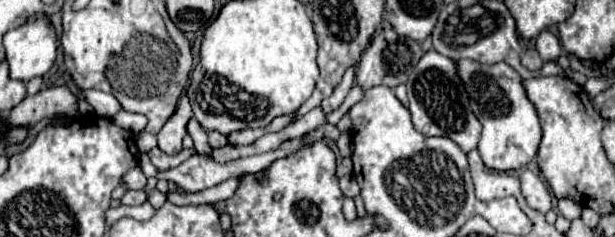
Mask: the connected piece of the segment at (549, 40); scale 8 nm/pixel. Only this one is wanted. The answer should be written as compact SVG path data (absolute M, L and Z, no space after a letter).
M542 31L538 35L538 41L536 41L536 51L540 53L544 63L558 61L558 57L562 55L562 45L560 45L560 41L558 41L558 37L554 33Z

